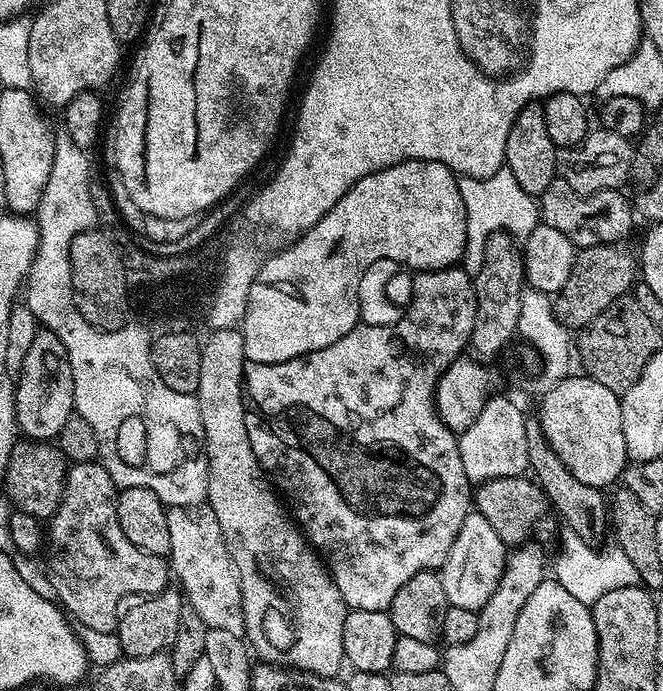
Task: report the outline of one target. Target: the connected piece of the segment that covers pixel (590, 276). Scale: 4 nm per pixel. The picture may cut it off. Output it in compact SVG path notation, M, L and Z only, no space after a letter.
M592 244L588 248L580 248L572 267L570 278L566 278L566 286L555 293L552 300L552 313L559 324L569 330L583 330L610 302L619 296L627 296L633 291L632 279L637 279L638 264L630 253L620 244Z

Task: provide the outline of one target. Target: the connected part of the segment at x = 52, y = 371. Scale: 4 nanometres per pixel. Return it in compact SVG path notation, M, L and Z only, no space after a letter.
M46 327L36 333L26 358L22 362L22 370L18 374L18 383L14 388L16 398L16 426L29 441L52 442L57 439L66 426L66 418L74 415L72 402L72 375L70 362L66 354L66 346Z

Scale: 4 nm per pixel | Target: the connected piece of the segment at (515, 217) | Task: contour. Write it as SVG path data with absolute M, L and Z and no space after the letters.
M506 170L495 172L492 176L465 176L459 181L462 202L466 210L466 234L468 241L464 243L464 256L479 261L484 255L484 243L492 234L507 232L516 238L527 238L538 223L538 204L533 196L526 194L518 182L514 182L514 174Z

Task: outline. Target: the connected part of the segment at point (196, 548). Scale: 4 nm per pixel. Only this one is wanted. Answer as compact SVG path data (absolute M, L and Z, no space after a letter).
M201 502L187 508L168 508L170 522L170 568L180 581L187 607L193 608L206 622L206 626L226 630L238 637L245 635L244 603L240 575L226 550L218 518L207 503Z

